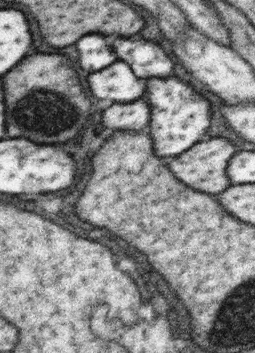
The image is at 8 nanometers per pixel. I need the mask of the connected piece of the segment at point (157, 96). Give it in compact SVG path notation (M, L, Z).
M175 76L150 78L145 84L143 98L150 106L146 130L151 135L153 150L157 156L179 156L193 144L208 137L207 129L211 124L210 102L189 84L181 82Z

